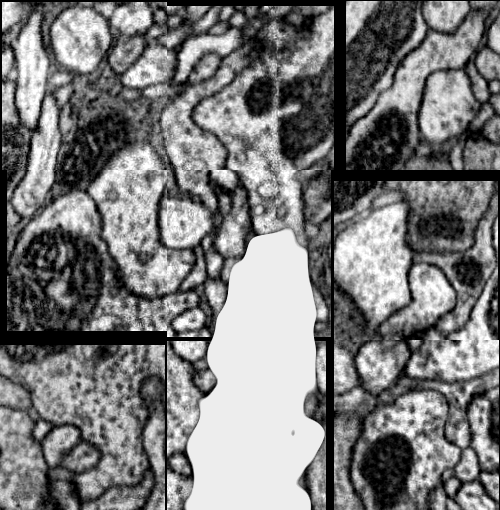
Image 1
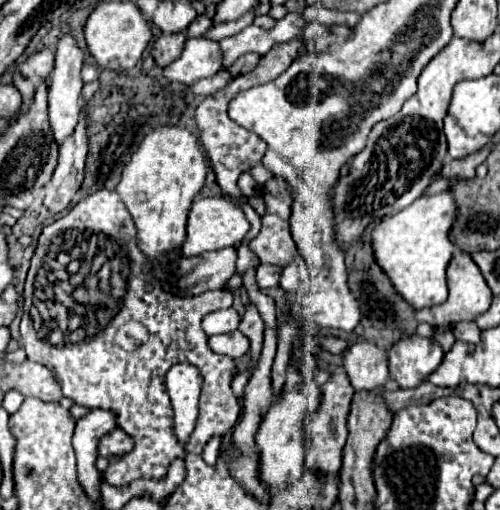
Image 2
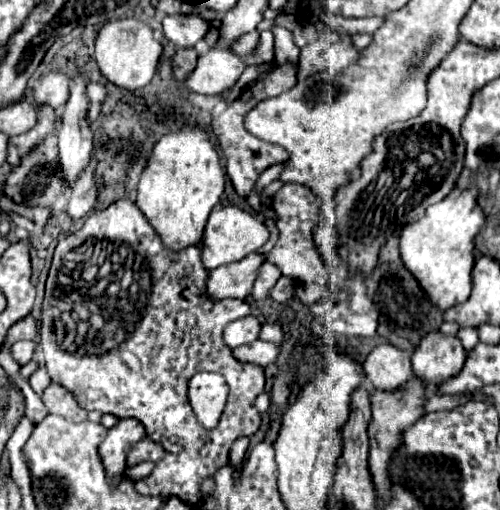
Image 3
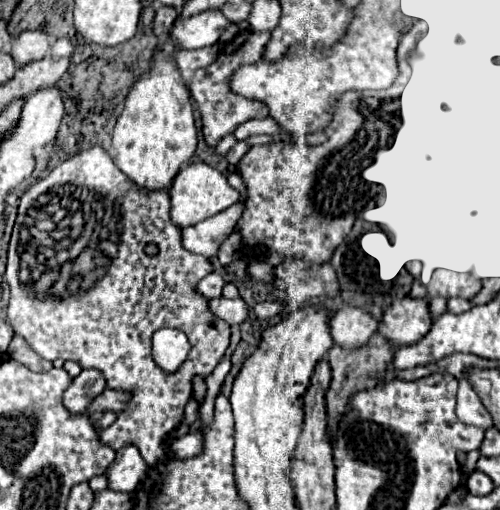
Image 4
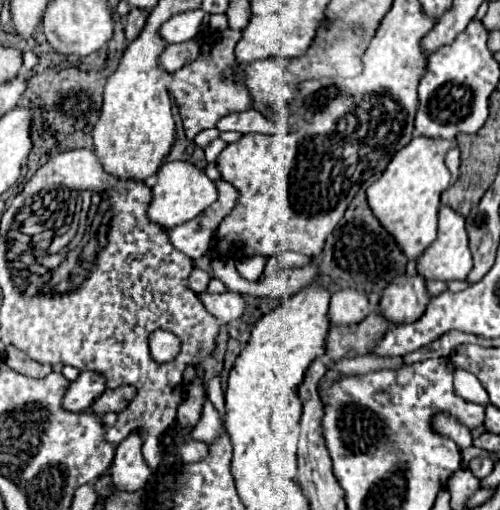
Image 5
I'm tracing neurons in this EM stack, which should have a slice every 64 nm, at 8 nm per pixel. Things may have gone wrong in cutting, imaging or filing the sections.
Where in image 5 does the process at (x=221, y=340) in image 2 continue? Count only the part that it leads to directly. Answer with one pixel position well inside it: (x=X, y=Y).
(x=228, y=307)

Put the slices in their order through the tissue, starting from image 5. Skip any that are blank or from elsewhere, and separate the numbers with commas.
5, 4, 3, 2, 1

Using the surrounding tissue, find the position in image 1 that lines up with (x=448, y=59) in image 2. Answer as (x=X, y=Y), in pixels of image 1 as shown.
(x=421, y=53)

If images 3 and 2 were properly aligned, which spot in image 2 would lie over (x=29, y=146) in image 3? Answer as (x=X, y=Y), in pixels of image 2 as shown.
(x=14, y=129)

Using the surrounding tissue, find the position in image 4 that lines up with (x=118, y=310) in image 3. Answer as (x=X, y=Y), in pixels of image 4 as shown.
(x=84, y=262)

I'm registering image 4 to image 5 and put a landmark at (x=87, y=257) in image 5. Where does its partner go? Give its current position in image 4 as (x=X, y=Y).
(x=100, y=252)

